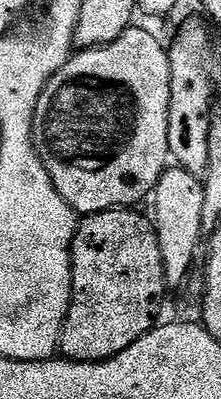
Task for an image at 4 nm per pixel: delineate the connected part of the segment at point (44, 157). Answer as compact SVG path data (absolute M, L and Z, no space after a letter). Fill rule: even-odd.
M131 27L115 43L107 43L98 49L82 49L74 52L68 63L45 85L43 95L39 95L39 103L33 116L33 145L41 157L43 167L47 167L47 175L51 175L51 183L55 183L55 191L63 195L63 199L78 215L102 213L108 209L124 209L140 206L140 201L152 194L159 183L163 171L170 164L169 152L169 108L171 107L171 63L166 46L153 33L145 29Z

